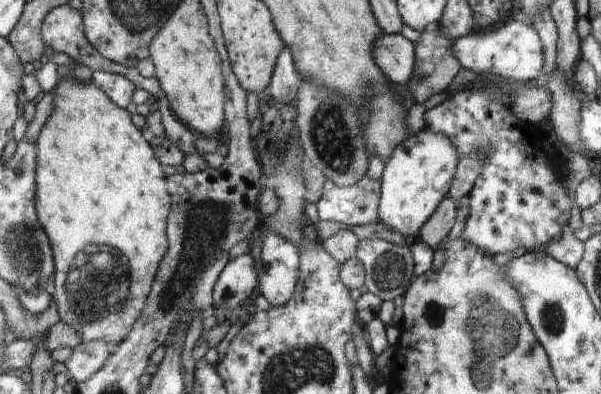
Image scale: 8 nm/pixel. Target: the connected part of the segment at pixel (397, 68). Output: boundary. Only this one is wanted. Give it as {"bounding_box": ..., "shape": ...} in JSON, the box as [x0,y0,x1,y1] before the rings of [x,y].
{"bounding_box":[381,34,416,85],"shape":[[[401,34],[385,35],[381,67],[385,67],[385,75],[389,75],[389,79],[395,77],[397,83],[406,85],[416,69],[416,46]]]}

